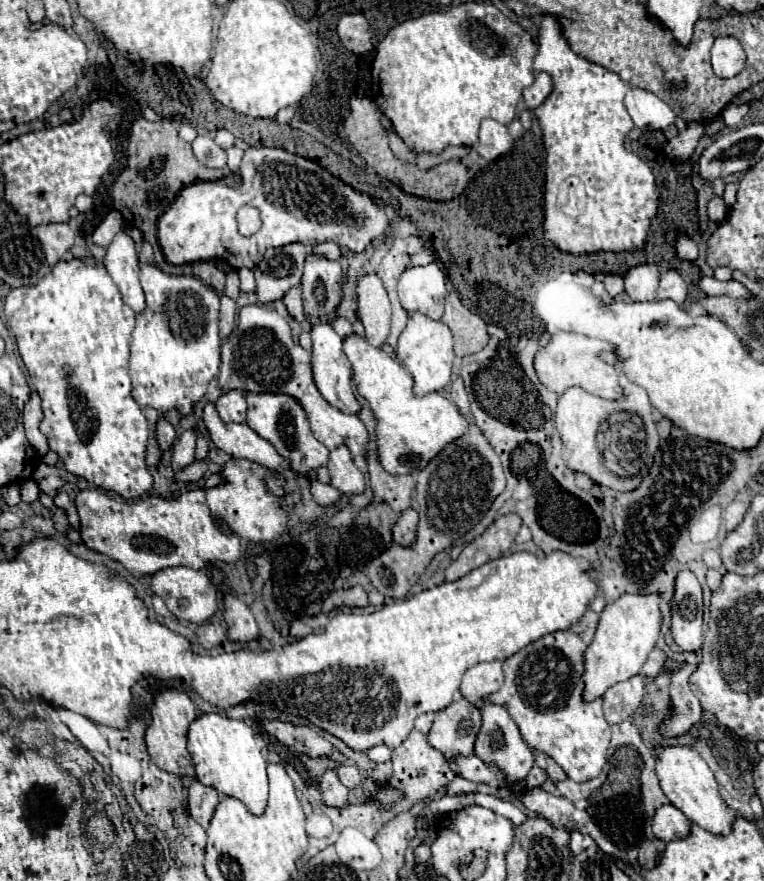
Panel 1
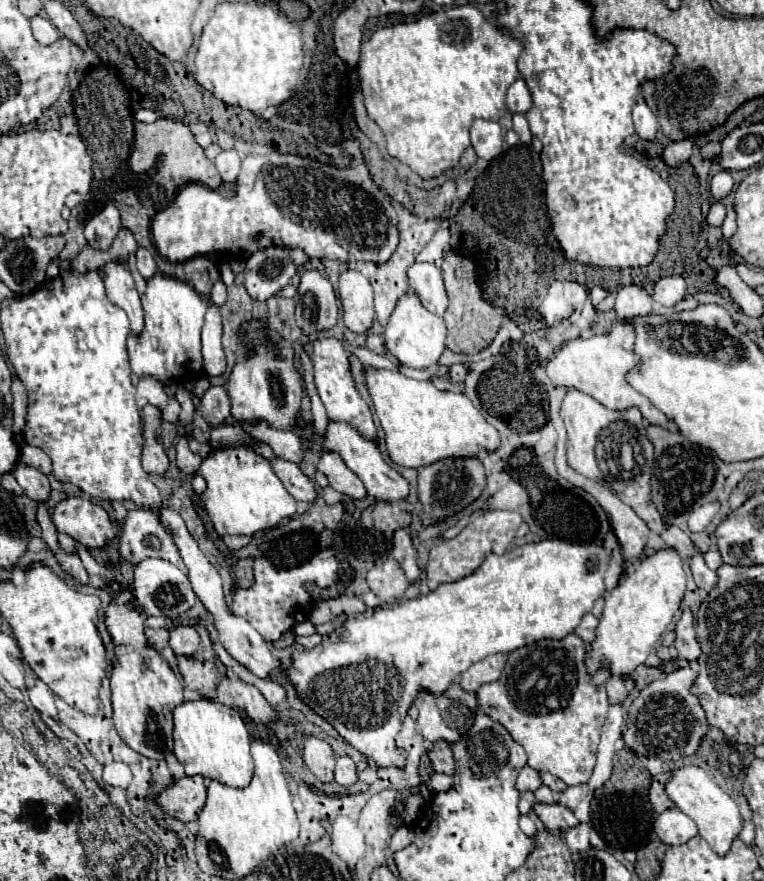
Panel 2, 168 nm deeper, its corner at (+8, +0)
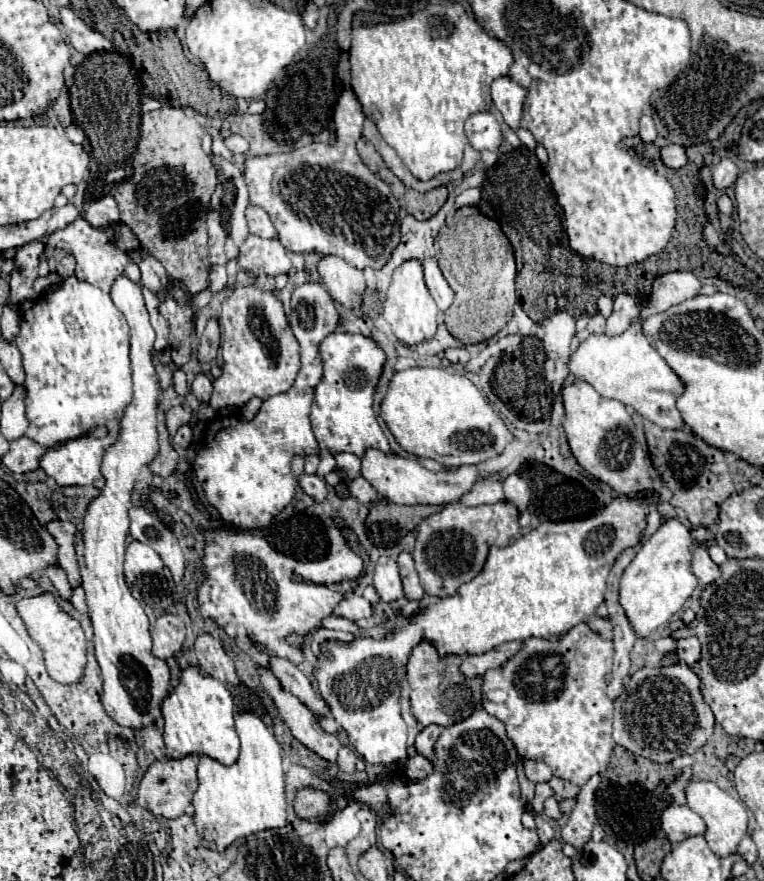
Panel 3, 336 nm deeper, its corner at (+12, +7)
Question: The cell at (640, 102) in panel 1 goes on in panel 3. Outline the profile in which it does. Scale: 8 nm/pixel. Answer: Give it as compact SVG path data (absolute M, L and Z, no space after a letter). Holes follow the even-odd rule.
M642 116L640 122L640 138L644 144L650 144L656 140L656 128L654 128L654 120L650 116Z

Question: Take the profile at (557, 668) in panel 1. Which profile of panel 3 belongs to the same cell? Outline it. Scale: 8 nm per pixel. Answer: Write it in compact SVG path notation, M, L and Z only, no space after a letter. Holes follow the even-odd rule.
M586 622L574 626L558 642L544 638L528 638L524 648L510 658L504 666L488 670L482 684L482 706L488 714L500 718L506 724L506 734L514 742L518 754L526 760L546 762L554 776L584 786L594 774L602 774L612 758L614 740L612 740L612 712L614 704L606 696L606 674L612 670L614 646L602 640L596 632L590 630ZM494 690L506 694L504 702L494 702L488 698Z

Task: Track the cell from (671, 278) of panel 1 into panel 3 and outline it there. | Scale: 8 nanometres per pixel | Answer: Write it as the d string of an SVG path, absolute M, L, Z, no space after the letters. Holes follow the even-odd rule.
M670 272L670 274L658 276L652 284L652 294L648 302L640 312L642 320L662 310L668 310L670 306L680 304L688 298L698 296L700 288L702 288L702 280L696 278L692 272Z

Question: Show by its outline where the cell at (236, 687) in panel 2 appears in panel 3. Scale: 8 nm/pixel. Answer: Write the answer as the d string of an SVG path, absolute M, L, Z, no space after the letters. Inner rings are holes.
M200 634L194 640L194 652L198 656L198 666L204 674L210 674L220 682L230 682L232 686L240 684L232 660L216 638L212 638L210 634Z

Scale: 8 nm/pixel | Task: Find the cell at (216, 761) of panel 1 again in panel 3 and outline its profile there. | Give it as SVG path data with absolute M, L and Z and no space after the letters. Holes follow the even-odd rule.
M198 666L182 670L178 686L162 702L164 742L170 758L184 758L188 754L206 754L230 766L238 758L240 740L234 730L234 702L224 682L206 676Z

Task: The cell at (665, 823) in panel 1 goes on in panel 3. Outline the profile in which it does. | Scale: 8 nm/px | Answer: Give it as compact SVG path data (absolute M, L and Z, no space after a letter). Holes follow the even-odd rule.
M670 804L662 814L662 830L668 834L670 842L682 842L690 836L704 834L704 820L692 812L688 806Z

